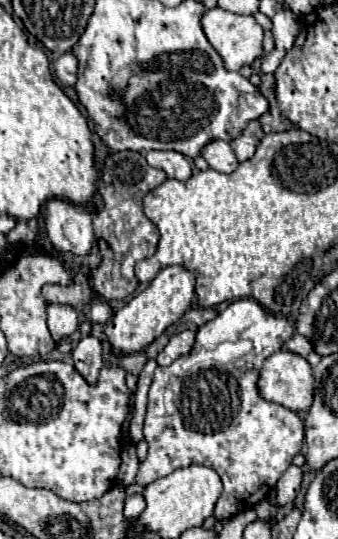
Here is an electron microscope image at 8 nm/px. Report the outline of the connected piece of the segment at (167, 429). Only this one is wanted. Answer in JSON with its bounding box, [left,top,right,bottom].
[136,299,304,521]

